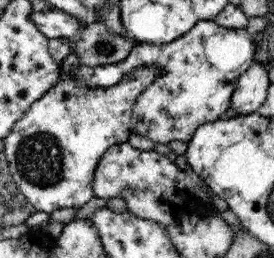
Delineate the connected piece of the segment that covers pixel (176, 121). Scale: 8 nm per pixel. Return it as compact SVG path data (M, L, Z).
M198 20L189 32L182 37L163 44L140 44L135 43L131 52L124 61L98 67L80 65L70 71L70 76L76 82L82 82L84 86L93 89L108 89L118 85L123 78L133 70L139 68L156 68L160 75L152 81L152 84L136 98L132 108L131 133L148 137L154 143L169 143L170 141L183 141L188 143L194 132L201 125L220 119L220 115L230 109L230 99L238 84L238 79L253 65L256 42L253 36L244 29L228 29L218 25L214 20Z

